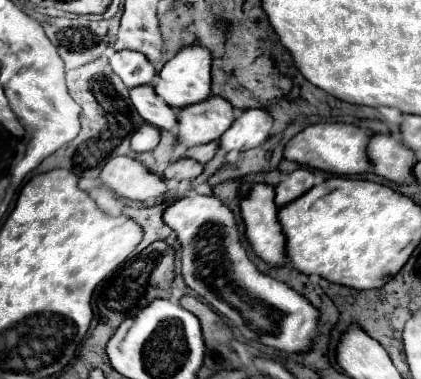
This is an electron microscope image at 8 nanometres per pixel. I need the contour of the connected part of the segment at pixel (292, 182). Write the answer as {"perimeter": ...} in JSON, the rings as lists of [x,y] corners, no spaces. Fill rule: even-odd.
{"perimeter":[[[309,169],[293,171],[285,181],[275,187],[275,203],[277,207],[285,207],[303,193],[307,193],[315,185],[315,177]]]}

